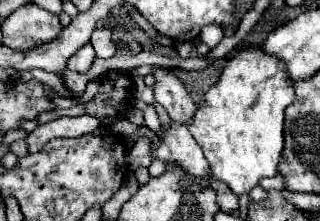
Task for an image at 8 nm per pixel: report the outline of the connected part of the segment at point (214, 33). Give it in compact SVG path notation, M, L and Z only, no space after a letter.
M206 26L202 32L200 32L200 40L208 46L208 48L214 48L220 40L222 40L222 30L218 26Z

